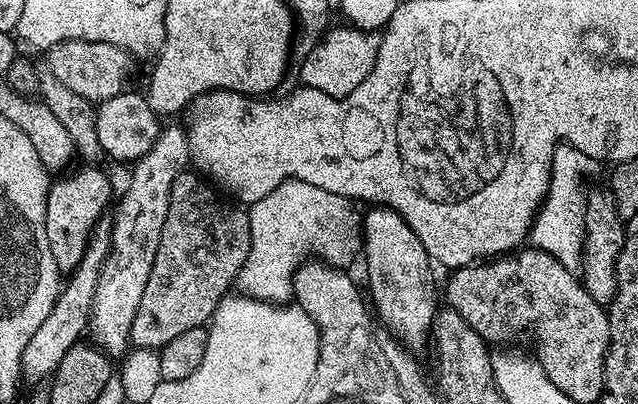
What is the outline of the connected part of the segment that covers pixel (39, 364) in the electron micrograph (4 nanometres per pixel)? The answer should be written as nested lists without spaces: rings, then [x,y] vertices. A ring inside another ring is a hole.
[[[104,215],[95,223],[94,229],[91,231],[89,245],[86,247],[85,255],[81,262],[77,265],[77,269],[71,271],[66,278],[65,284],[60,288],[58,298],[55,299],[53,309],[49,311],[48,317],[42,321],[40,328],[29,339],[29,344],[25,345],[25,351],[22,353],[22,361],[20,363],[21,375],[24,380],[27,379],[43,379],[46,380],[54,373],[61,358],[65,357],[65,353],[73,347],[75,343],[80,342],[84,336],[90,322],[90,313],[92,307],[93,295],[96,292],[97,281],[99,280],[100,269],[103,268],[104,261],[107,260],[108,253],[111,251],[112,241],[112,218]]]

